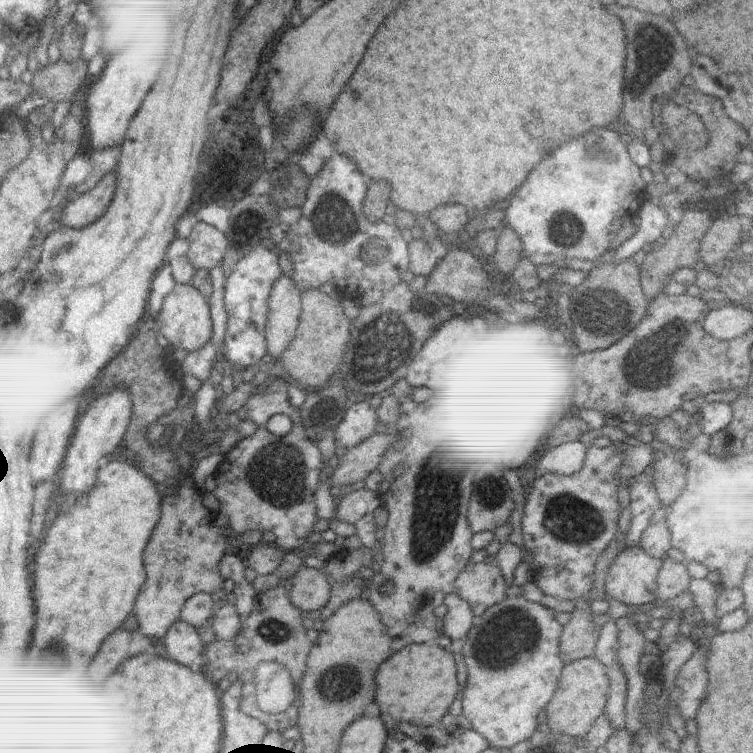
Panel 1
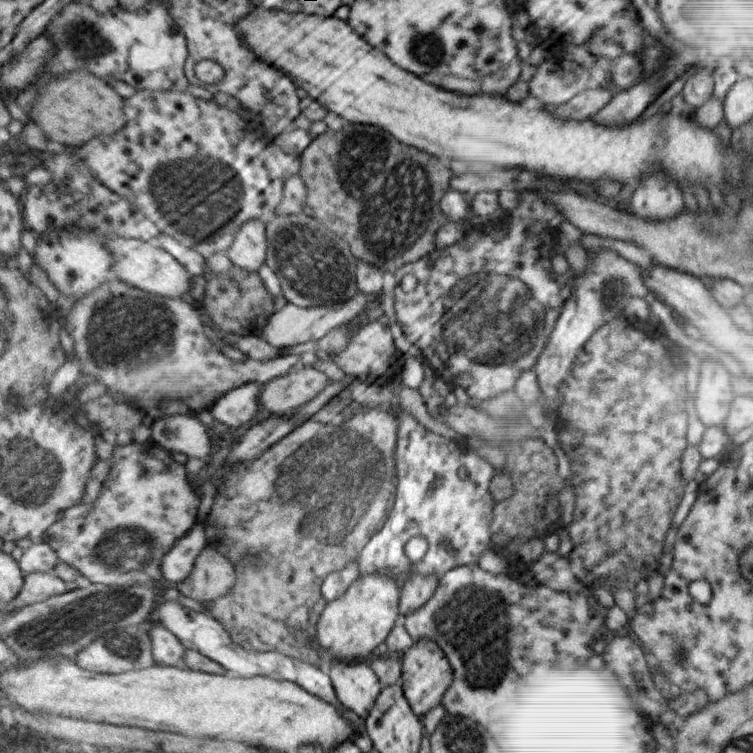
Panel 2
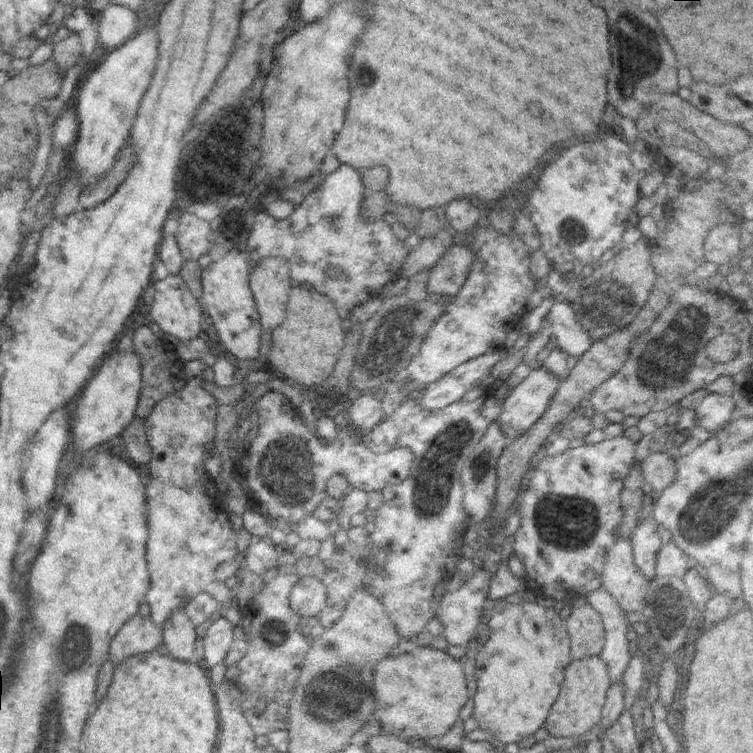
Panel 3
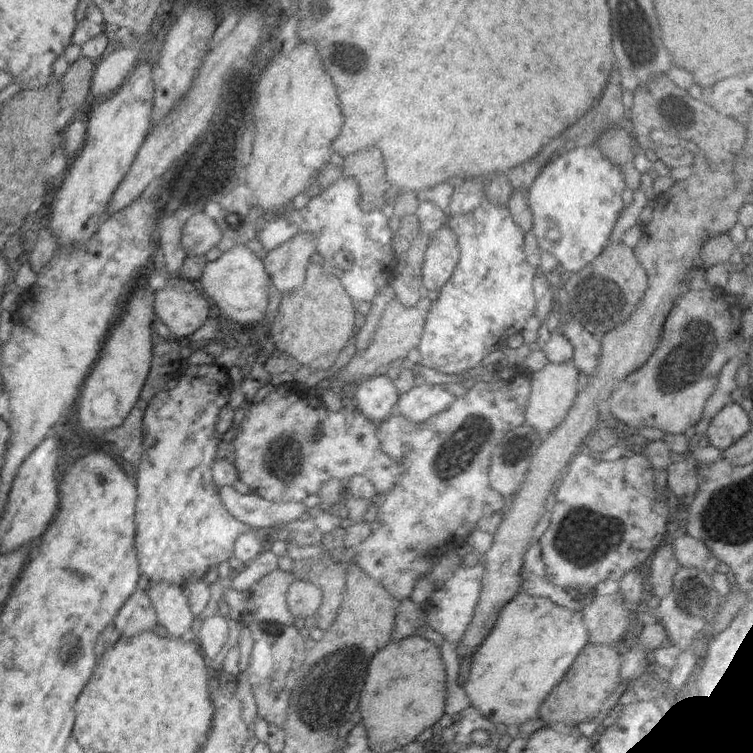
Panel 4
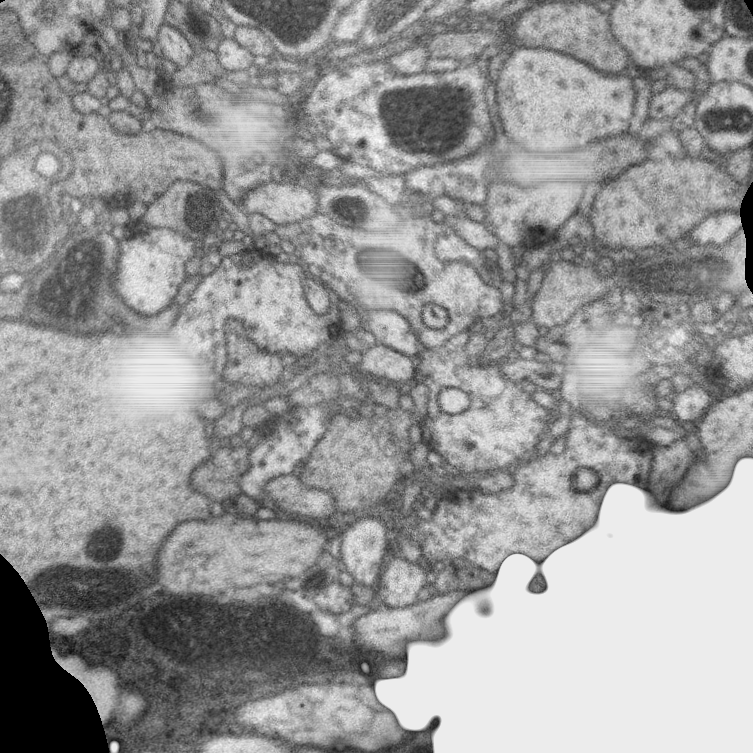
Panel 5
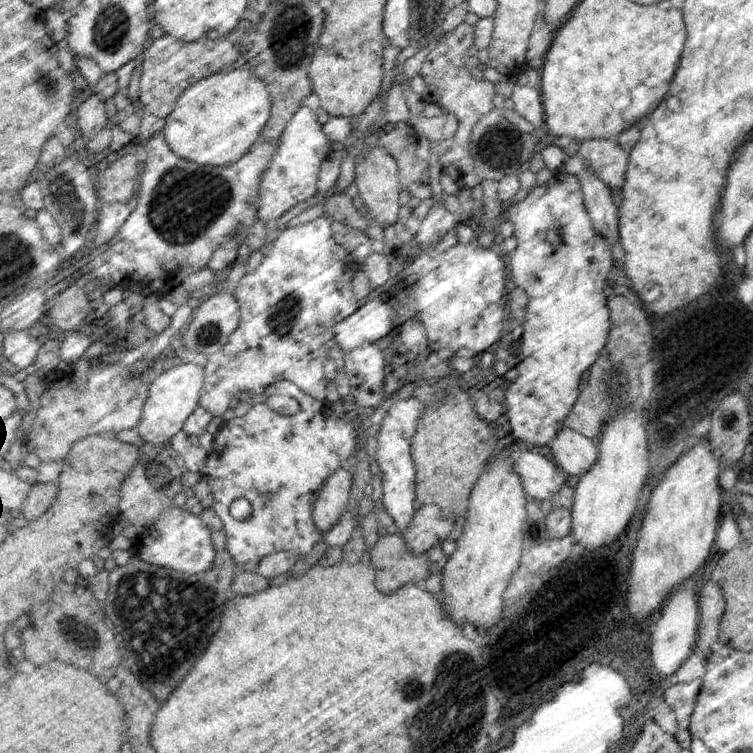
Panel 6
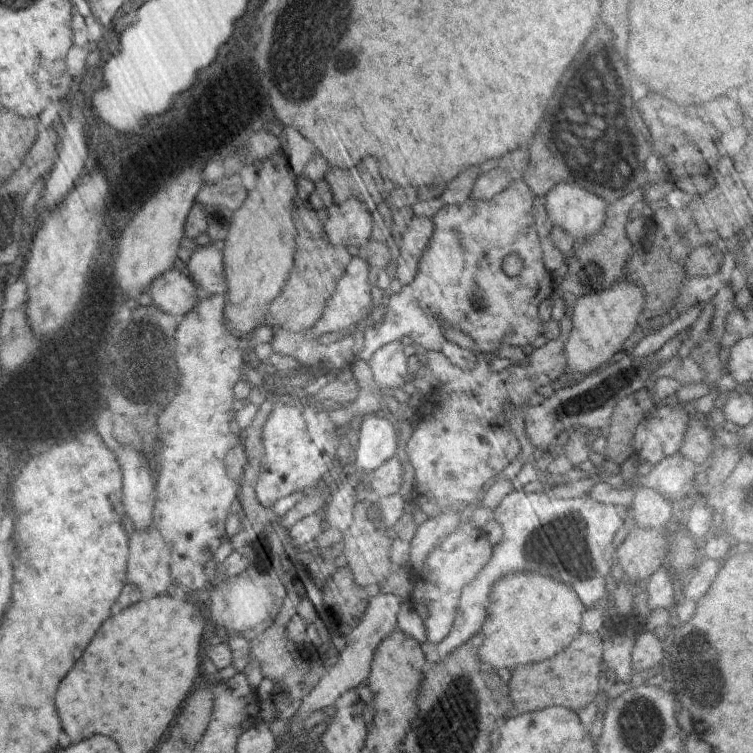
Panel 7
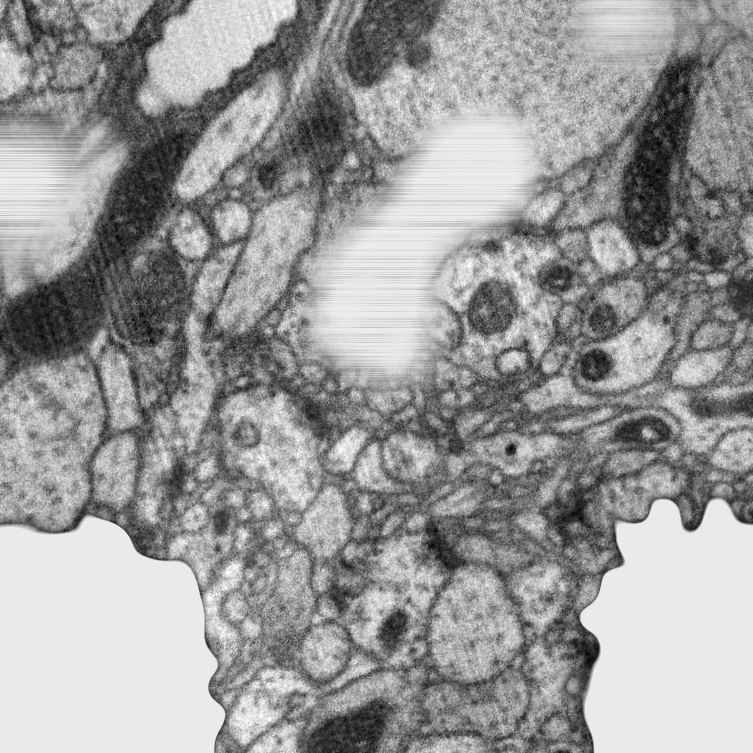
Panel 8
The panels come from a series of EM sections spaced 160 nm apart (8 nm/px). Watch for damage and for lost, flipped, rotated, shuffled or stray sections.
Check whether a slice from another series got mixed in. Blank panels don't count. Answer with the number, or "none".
2

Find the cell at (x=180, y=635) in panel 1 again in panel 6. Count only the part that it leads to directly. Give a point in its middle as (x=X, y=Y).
(x=598, y=201)

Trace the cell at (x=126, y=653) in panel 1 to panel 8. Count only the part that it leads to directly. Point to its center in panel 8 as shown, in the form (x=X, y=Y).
(x=115, y=469)

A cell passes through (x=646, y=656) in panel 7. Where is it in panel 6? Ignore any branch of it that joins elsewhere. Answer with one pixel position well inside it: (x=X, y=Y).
(x=91, y=115)

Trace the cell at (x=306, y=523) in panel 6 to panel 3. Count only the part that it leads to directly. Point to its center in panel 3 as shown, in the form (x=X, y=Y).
(x=492, y=304)

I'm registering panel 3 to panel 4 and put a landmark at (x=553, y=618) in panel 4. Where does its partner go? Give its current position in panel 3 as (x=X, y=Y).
(x=548, y=625)

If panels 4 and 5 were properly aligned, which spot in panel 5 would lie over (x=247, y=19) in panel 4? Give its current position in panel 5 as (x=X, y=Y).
(x=101, y=648)

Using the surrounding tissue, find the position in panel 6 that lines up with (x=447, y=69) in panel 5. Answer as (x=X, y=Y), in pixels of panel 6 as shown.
(x=147, y=177)

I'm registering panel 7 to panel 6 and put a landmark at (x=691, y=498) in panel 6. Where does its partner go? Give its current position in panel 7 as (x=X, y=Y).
(x=64, y=250)

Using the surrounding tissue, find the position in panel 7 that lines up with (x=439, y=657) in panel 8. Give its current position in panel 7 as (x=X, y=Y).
(x=505, y=634)

